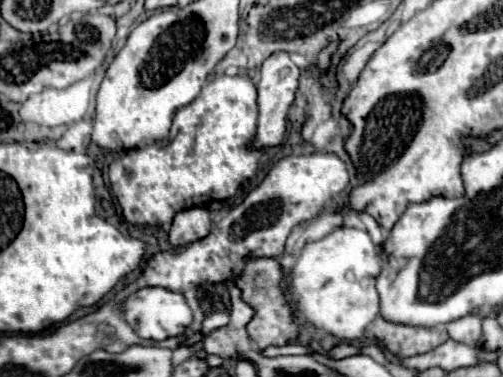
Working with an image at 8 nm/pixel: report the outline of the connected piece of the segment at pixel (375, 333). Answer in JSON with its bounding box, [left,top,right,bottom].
[365,317,449,359]

